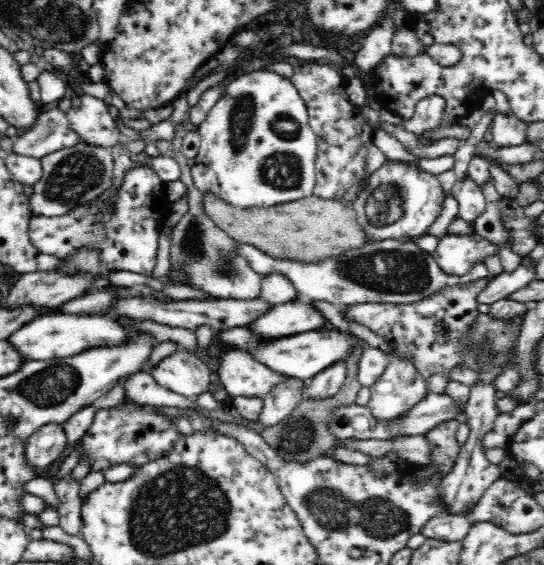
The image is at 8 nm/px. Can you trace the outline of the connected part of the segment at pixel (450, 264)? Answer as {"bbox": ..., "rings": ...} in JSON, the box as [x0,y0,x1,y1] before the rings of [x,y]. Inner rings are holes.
{"bbox":[432,231,515,277],"rings":[[[475,231],[467,234],[447,233],[439,240],[438,247],[432,256],[445,274],[461,277],[469,275],[470,269],[477,262],[485,264],[485,259],[488,256],[499,255],[501,249],[513,251],[513,245],[515,245],[515,239],[512,235],[507,235],[507,239],[505,239],[503,244],[495,244]]]}

